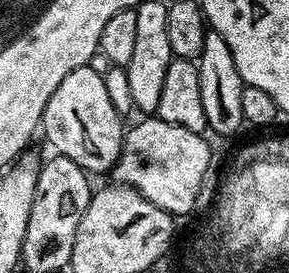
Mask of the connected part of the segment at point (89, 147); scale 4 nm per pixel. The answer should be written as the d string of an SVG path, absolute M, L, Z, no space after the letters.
M87 65L80 69L72 69L56 93L48 101L42 114L41 134L46 134L48 142L54 146L53 150L59 155L76 161L86 172L113 172L118 165L118 158L122 156L122 140L124 126L118 116L118 107L110 96L110 87L106 79L94 68Z

